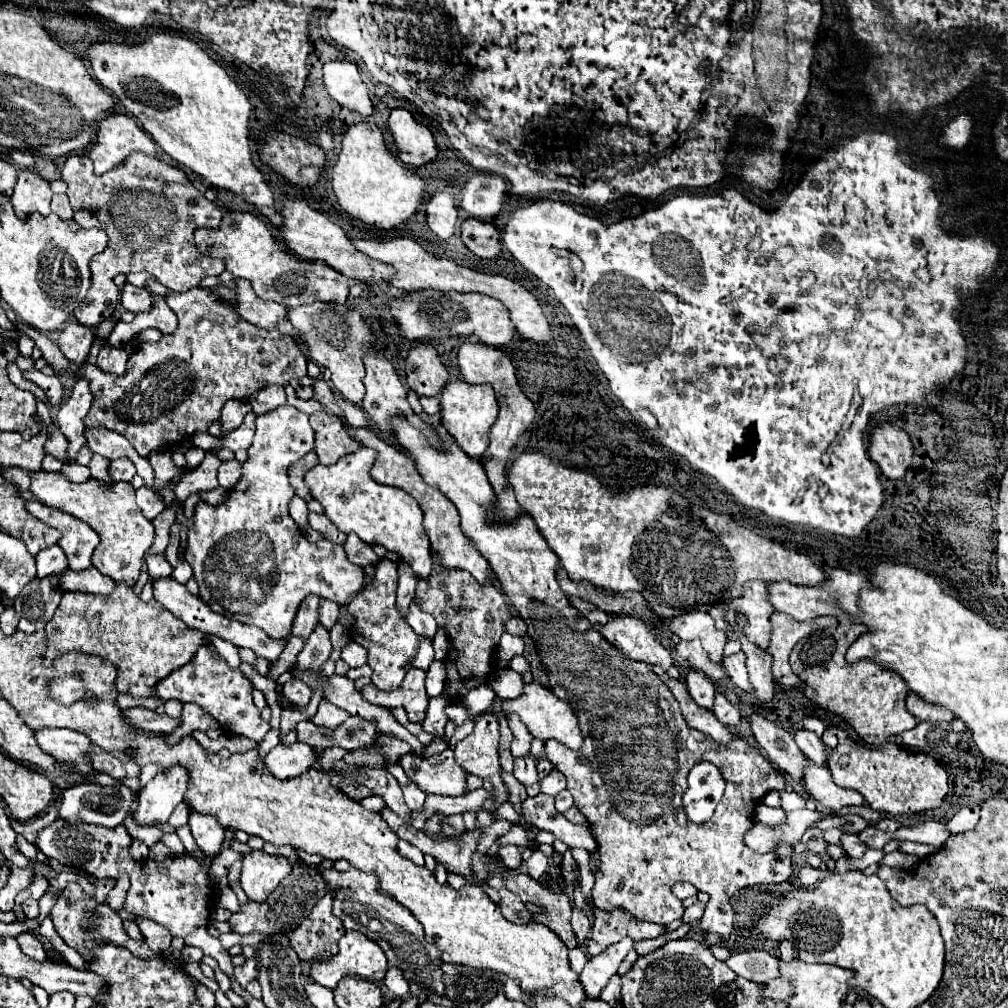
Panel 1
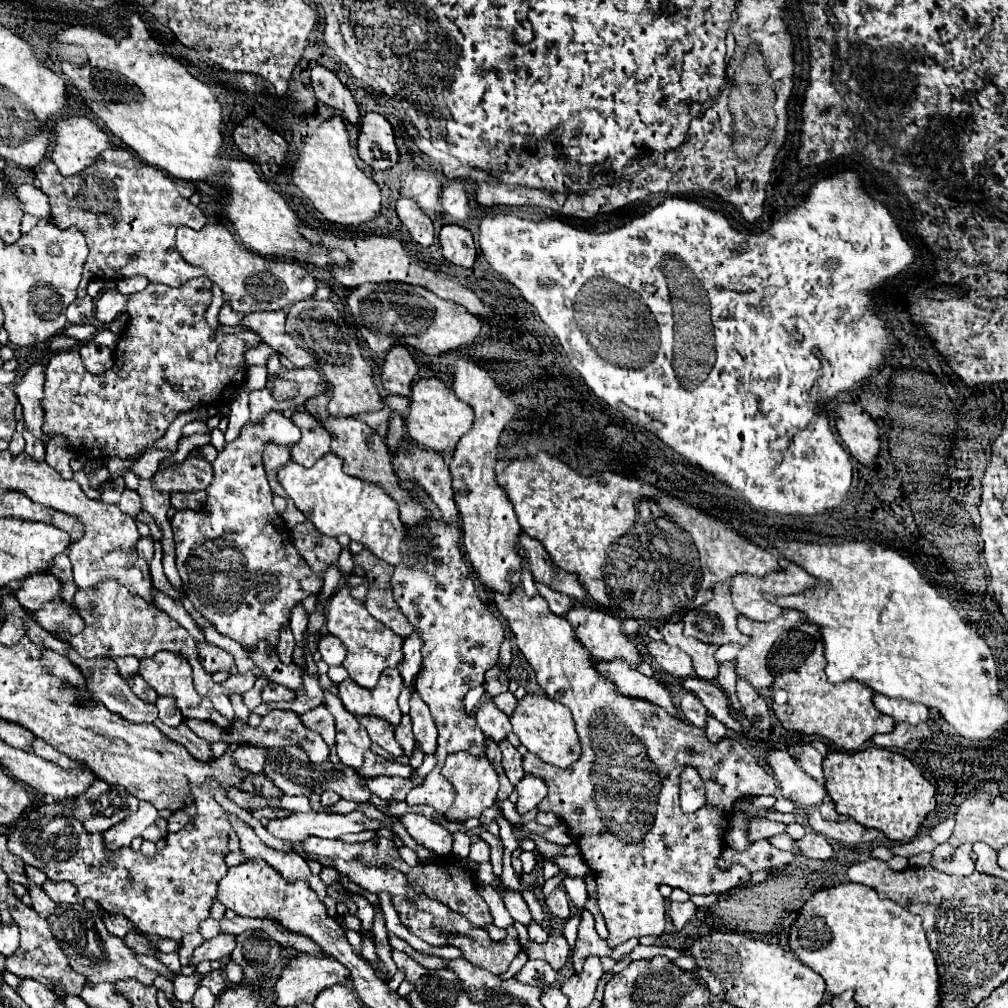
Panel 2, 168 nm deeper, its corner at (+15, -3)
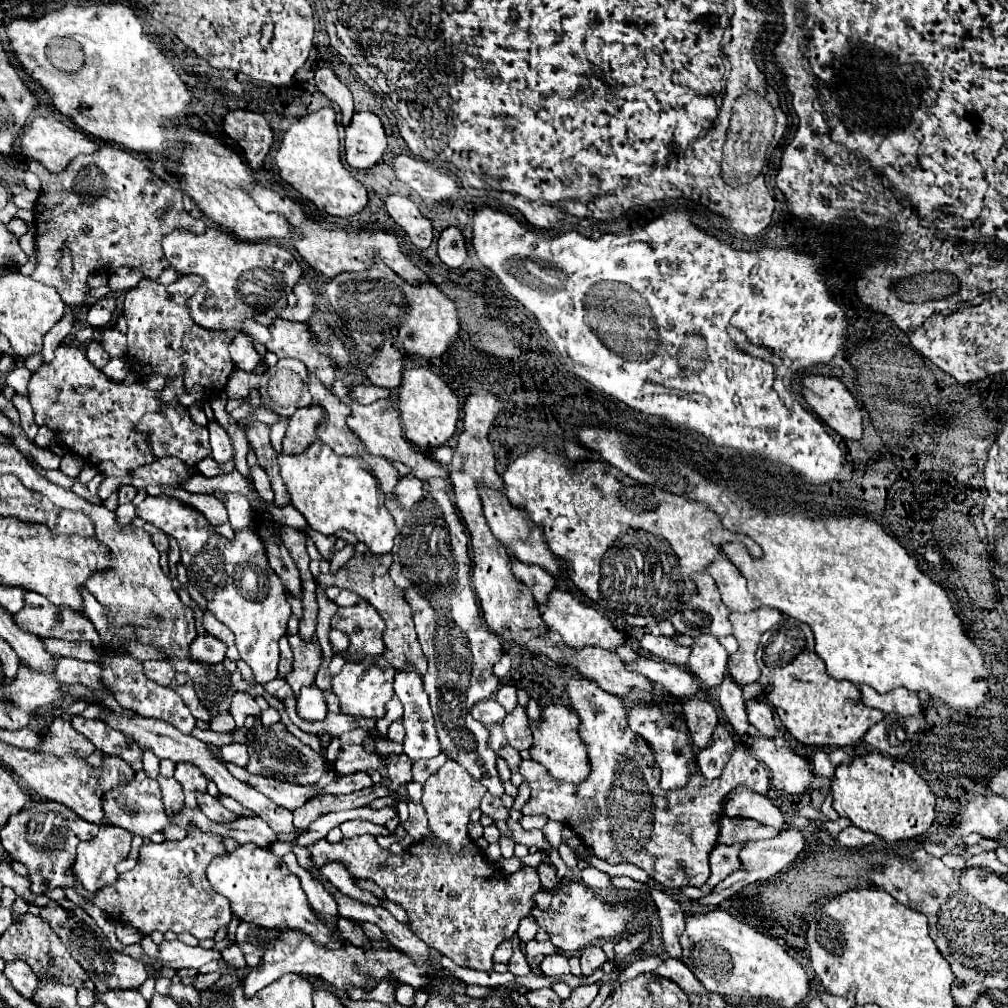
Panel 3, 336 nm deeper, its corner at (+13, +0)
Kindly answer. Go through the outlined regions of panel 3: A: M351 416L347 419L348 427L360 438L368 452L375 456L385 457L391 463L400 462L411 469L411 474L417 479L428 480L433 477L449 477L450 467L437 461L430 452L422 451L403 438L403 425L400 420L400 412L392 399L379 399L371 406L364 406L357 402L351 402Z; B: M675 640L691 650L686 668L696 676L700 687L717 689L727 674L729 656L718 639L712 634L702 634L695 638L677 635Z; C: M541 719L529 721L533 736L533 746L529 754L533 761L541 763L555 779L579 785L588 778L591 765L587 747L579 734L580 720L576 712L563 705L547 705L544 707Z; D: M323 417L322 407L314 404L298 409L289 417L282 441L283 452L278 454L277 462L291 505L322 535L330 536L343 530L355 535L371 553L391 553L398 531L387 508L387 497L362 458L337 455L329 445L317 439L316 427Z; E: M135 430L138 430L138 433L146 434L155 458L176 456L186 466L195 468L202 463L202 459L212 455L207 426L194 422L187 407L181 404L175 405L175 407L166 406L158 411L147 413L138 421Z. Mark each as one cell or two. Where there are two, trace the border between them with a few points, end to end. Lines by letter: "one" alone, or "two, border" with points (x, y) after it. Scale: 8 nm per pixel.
A: one
B: one
C: one
D: two, border (317, 440), (314, 440), (297, 454), (282, 452)
E: one

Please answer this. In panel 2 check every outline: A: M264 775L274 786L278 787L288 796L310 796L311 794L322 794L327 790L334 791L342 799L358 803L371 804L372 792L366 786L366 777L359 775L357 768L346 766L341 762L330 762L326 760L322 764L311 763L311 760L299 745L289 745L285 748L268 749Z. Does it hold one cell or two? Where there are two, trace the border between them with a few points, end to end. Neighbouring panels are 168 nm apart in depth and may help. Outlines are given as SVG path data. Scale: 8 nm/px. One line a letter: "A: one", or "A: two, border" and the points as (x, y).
A: one

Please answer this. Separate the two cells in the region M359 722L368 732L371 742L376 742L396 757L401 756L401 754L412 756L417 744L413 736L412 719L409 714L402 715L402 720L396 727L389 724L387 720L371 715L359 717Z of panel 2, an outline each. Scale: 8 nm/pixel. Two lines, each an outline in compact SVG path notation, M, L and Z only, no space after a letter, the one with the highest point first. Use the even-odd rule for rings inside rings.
M409 714L402 715L400 724L395 727L395 736L397 743L400 743L400 747L404 750L404 754L411 757L417 744L413 736L412 719Z
M367 715L359 717L359 722L363 724L365 731L368 732L371 742L376 742L376 744L396 757L404 754L400 743L397 743L395 726L389 724L387 720L379 719L377 716Z

